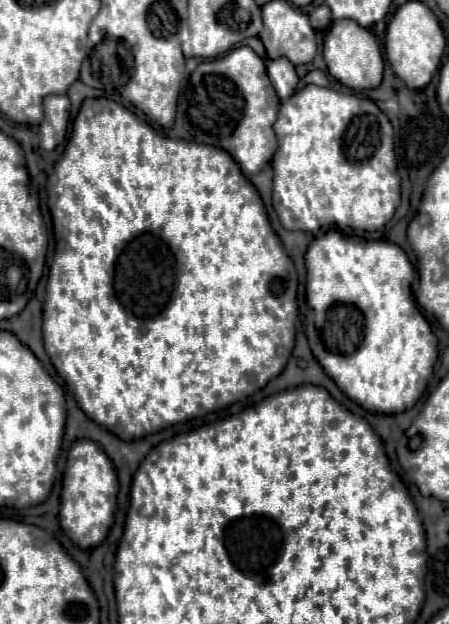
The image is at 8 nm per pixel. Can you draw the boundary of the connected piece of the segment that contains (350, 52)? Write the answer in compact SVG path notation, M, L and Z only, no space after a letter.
M334 20L326 38L324 38L324 60L328 72L348 88L354 90L372 90L382 82L384 62L376 38L354 20Z

